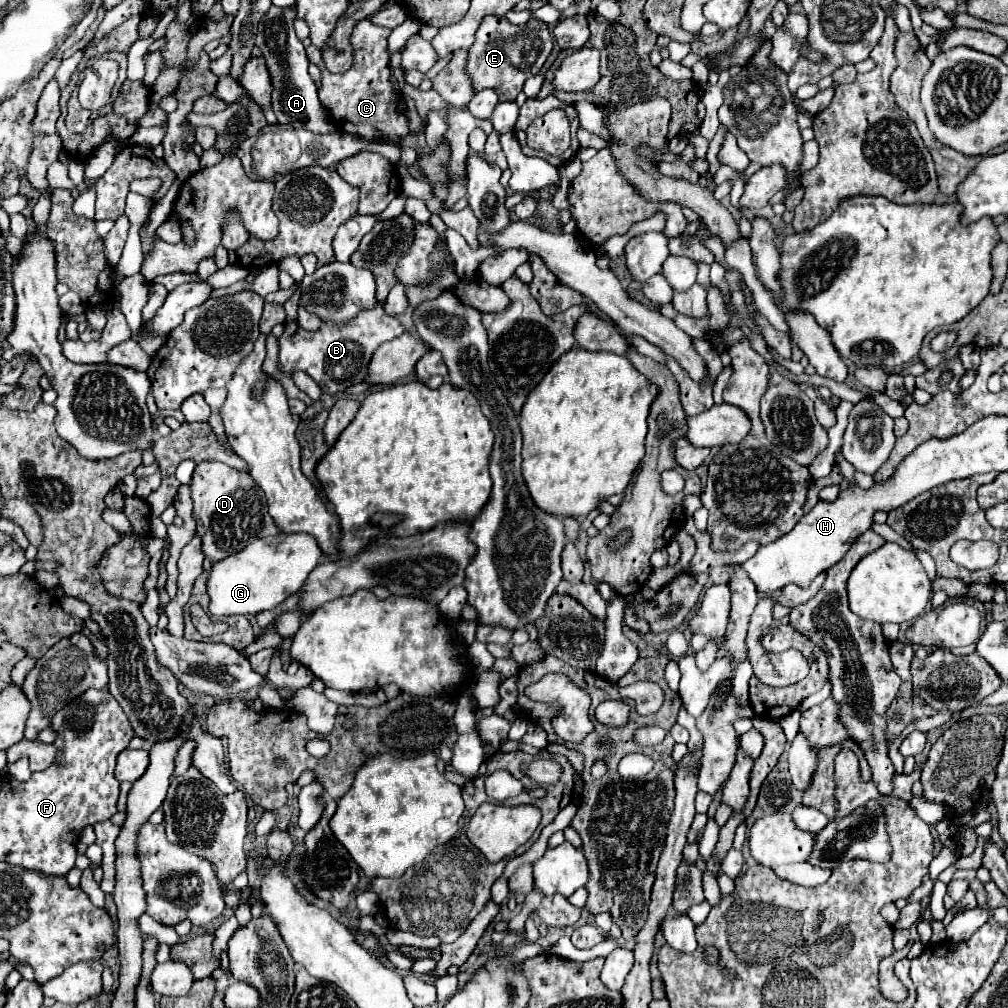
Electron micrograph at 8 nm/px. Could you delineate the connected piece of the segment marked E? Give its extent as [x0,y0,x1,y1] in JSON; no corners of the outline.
[467,17,551,101]

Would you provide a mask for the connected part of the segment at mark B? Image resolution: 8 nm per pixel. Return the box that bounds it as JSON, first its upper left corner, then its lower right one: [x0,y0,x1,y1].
[279,291,405,395]

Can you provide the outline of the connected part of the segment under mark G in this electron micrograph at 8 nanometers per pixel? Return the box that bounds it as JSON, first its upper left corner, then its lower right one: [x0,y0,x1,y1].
[209,535,323,615]

